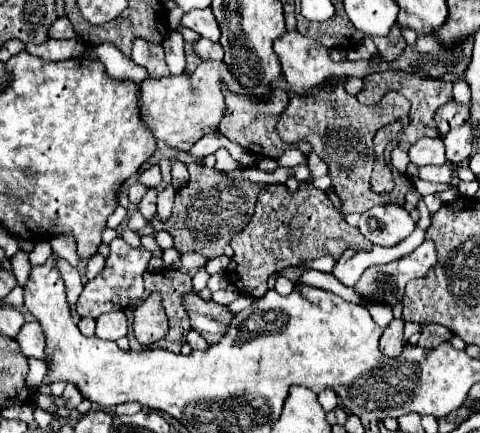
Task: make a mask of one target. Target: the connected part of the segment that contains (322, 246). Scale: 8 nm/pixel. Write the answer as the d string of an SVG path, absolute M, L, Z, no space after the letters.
M299 184L295 194L289 194L285 186L269 186L259 194L255 214L251 222L231 240L235 256L227 268L227 276L233 286L243 294L261 298L267 292L267 278L279 268L295 266L303 260L315 260L331 254L335 260L349 248L367 250L373 244L359 234L357 228L343 220L343 214L333 206L325 192L313 188L313 184Z

